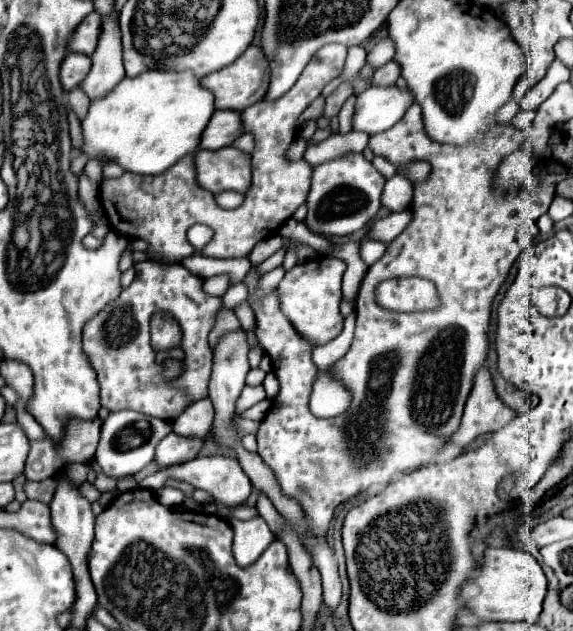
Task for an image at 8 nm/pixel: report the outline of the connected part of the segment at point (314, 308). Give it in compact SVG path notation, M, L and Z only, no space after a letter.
M318 256L304 264L296 264L292 270L285 273L278 286L282 312L290 318L294 328L314 346L330 342L343 330L344 317L340 314L340 300L344 270L346 264L342 260Z

